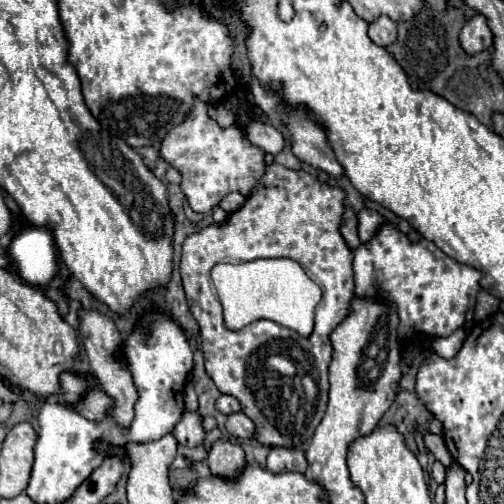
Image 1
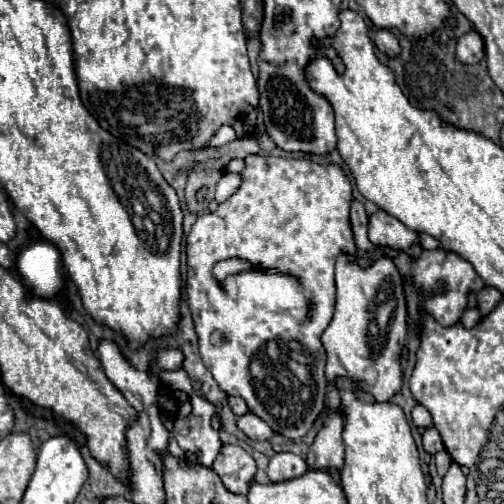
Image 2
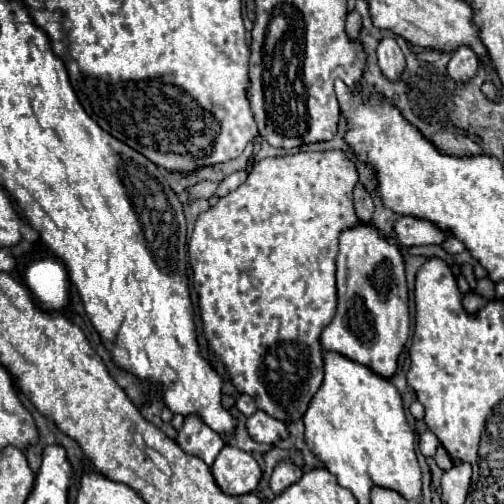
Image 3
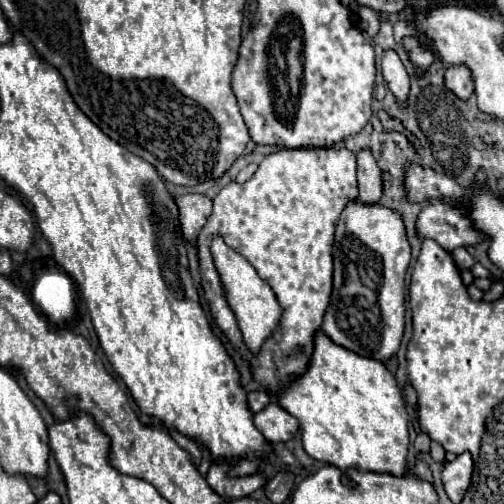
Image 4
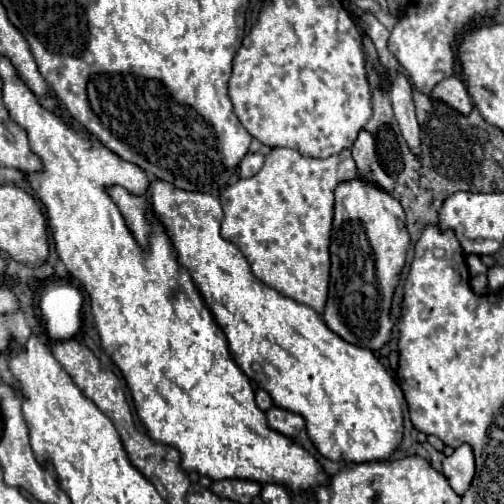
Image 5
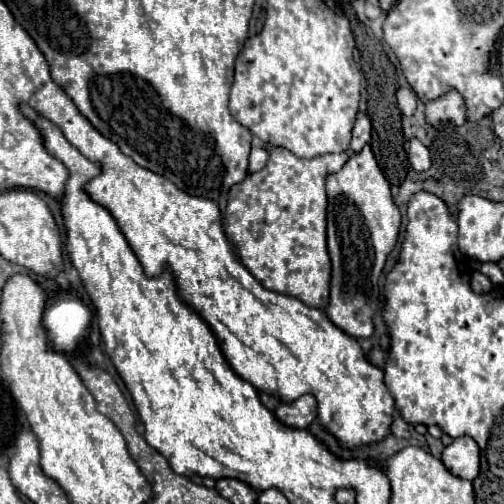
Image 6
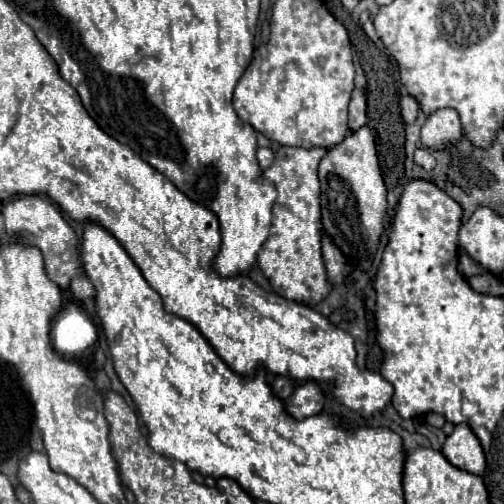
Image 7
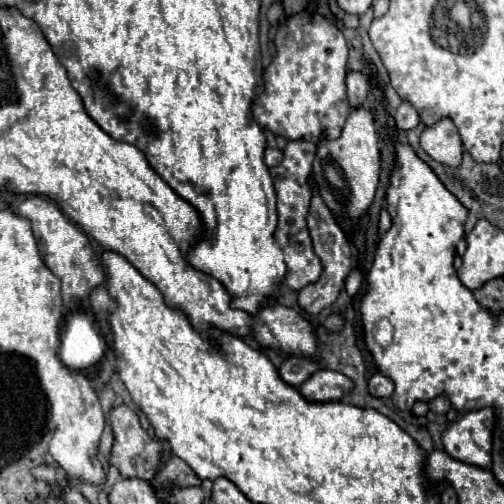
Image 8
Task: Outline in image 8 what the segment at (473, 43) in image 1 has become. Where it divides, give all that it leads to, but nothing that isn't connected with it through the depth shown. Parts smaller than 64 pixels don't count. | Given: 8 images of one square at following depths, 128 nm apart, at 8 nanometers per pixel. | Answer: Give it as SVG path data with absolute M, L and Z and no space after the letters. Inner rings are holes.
M450 118L426 126L420 136L420 146L442 164L460 164L462 160L462 140Z

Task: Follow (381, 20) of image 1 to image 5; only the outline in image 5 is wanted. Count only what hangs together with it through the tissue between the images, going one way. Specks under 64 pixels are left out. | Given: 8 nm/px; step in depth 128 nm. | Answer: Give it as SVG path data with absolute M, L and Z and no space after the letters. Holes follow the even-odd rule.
M398 74L392 80L392 108L394 108L394 116L400 124L402 136L406 138L408 144L418 144L420 140L420 128L416 122L416 114L414 114L414 104L412 104L412 86L408 82L408 78L404 74Z

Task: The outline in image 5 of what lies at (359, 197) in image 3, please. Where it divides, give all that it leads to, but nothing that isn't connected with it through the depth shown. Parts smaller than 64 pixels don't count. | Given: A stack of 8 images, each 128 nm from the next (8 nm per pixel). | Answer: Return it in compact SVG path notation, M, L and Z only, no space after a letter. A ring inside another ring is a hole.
M362 130L352 146L352 156L354 156L354 162L358 166L358 172L360 172L360 178L368 184L374 184L378 188L382 188L384 192L390 192L392 190L392 184L394 180L382 170L382 166L378 164L378 158L376 158L376 150L374 150L374 138L370 132Z

